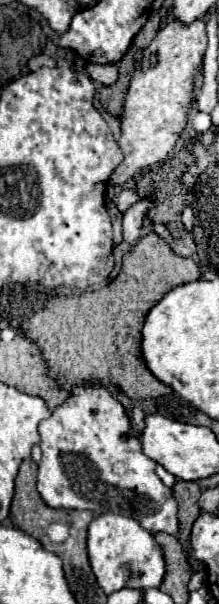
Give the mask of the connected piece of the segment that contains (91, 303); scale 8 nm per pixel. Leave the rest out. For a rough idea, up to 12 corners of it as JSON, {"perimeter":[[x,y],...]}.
{"perimeter":[[150,232],[108,286],[24,324],[64,386],[132,400],[172,388],[140,348],[146,314],[200,280]]}

